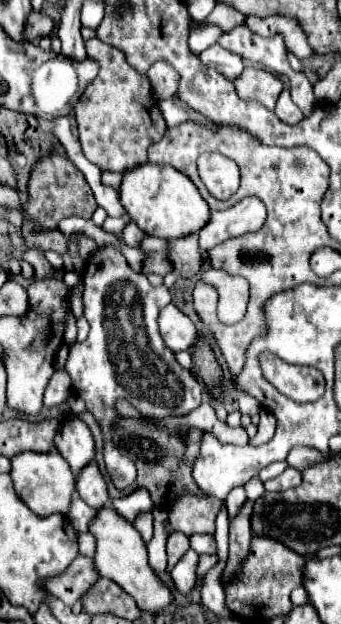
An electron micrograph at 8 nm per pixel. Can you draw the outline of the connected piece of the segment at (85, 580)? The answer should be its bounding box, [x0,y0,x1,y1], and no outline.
[42,555,98,605]

